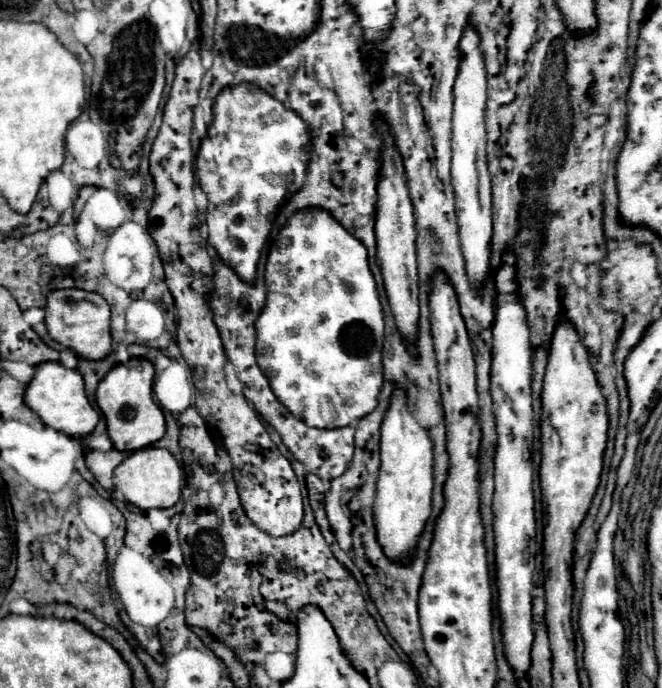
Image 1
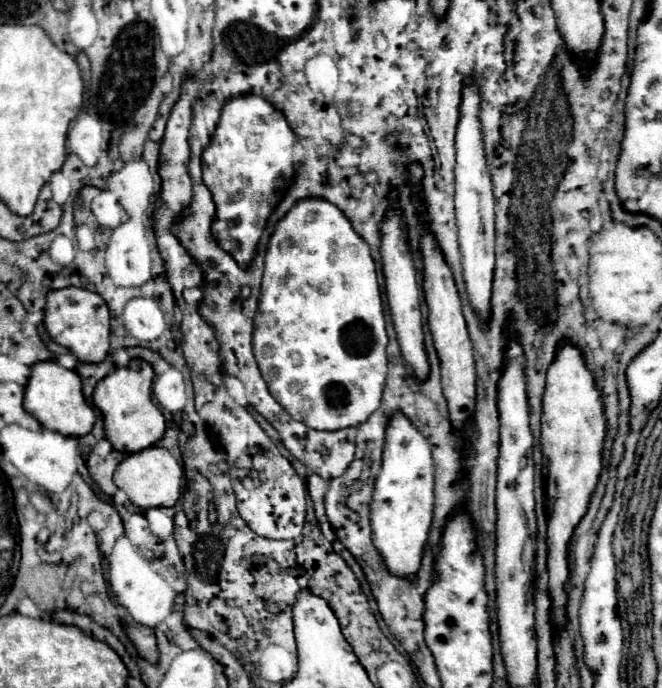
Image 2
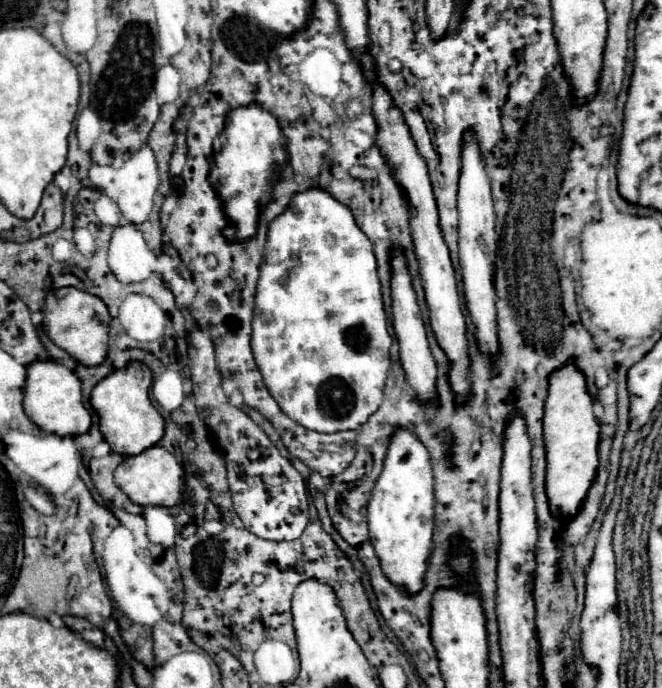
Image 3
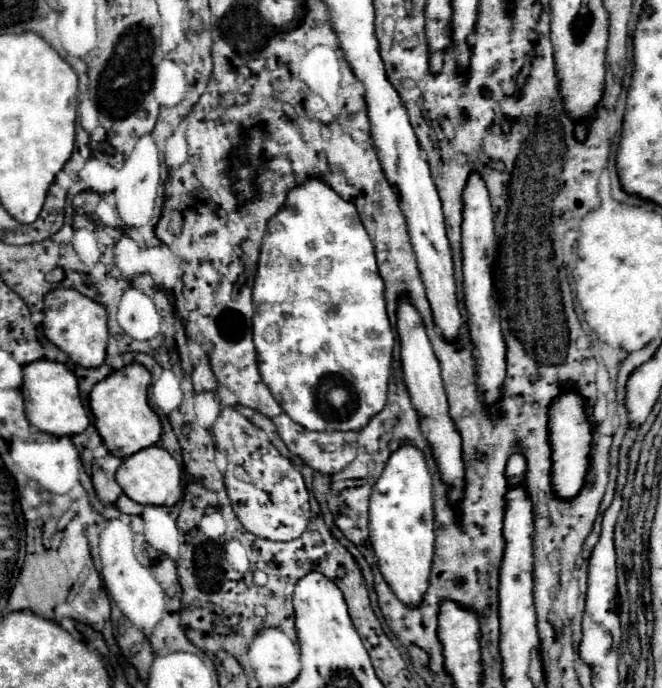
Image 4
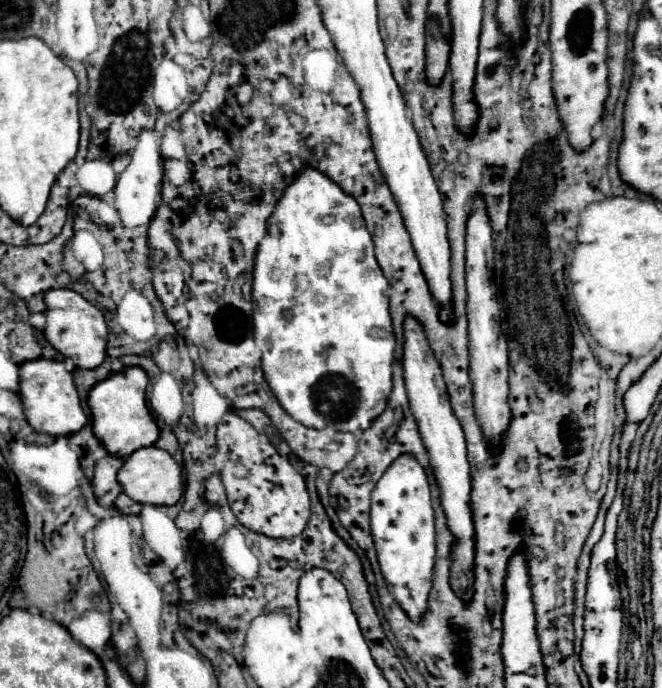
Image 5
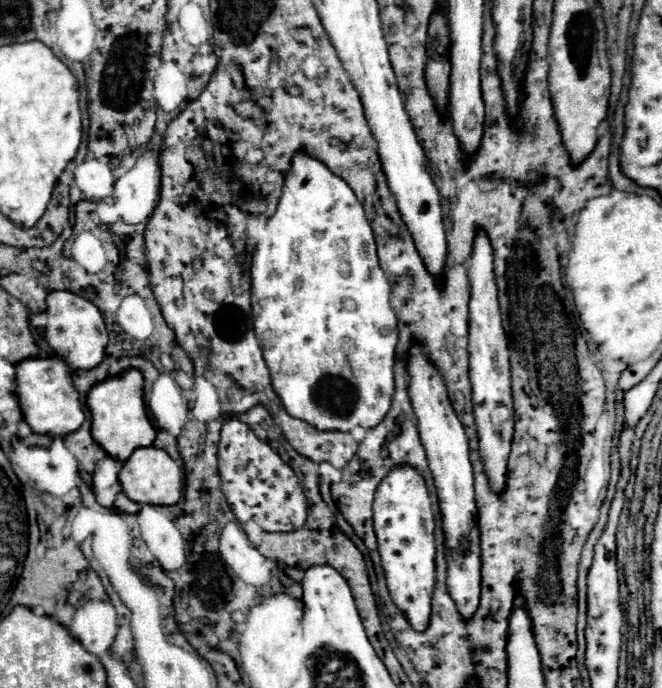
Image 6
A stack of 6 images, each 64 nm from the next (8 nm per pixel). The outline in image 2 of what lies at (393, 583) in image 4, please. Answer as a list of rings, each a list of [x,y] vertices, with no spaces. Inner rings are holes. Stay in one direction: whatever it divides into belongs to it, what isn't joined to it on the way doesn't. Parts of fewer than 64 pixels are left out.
[[[402,414],[390,416],[386,426],[386,442],[382,454],[382,470],[376,478],[376,488],[370,504],[372,540],[382,554],[388,570],[396,576],[414,578],[420,568],[424,544],[432,524],[434,504],[434,462],[428,440]]]

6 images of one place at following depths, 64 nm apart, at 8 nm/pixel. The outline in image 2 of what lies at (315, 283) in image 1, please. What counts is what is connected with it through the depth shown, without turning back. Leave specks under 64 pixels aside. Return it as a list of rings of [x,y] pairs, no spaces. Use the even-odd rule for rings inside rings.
[[[320,198],[300,200],[276,224],[274,234],[268,242],[266,266],[264,266],[264,278],[262,278],[262,296],[260,296],[258,312],[254,318],[254,340],[252,340],[254,356],[256,356],[256,362],[260,366],[260,372],[266,380],[272,396],[284,406],[284,410],[294,420],[300,420],[302,424],[306,424],[308,428],[314,428],[314,430],[340,430],[340,428],[350,428],[350,426],[362,424],[380,406],[380,396],[384,390],[384,378],[386,378],[386,368],[388,368],[388,360],[386,360],[388,336],[386,336],[384,326],[386,326],[384,324],[384,308],[382,308],[382,298],[380,298],[374,262],[370,256],[370,246],[354,232],[354,228],[346,220],[346,216],[334,204],[320,200]]]

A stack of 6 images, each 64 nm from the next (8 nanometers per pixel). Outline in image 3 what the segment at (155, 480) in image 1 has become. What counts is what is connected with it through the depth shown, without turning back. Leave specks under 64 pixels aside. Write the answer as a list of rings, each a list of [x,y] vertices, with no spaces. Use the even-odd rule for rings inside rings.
[[[152,446],[136,456],[124,458],[124,462],[114,472],[116,486],[140,506],[174,506],[182,498],[184,470],[178,460],[162,446]]]

